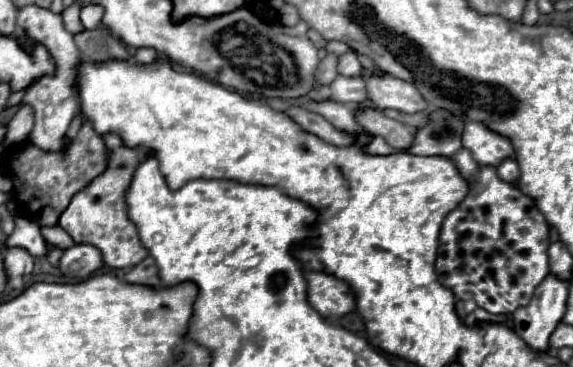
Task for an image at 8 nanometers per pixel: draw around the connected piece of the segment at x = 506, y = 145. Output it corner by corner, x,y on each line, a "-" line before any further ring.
466,122
462,146
472,152
472,158
476,162
482,162
486,166
496,166
504,158
514,156
510,140
502,138
502,134
494,134
494,130
482,126
482,122

